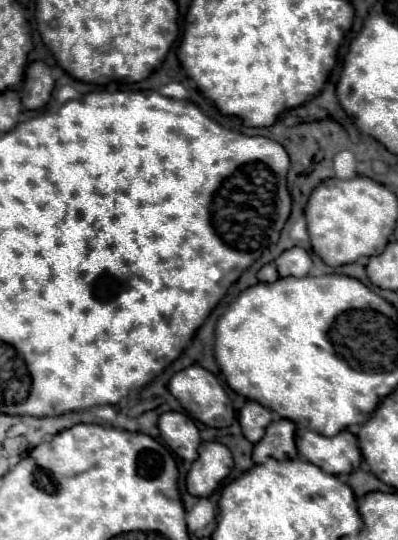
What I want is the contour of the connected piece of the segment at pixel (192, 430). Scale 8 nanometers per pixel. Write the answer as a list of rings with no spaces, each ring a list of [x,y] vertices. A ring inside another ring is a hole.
[[[165,412],[159,416],[161,438],[169,448],[183,460],[193,462],[197,458],[197,448],[201,444],[199,430],[195,422],[183,412]]]

